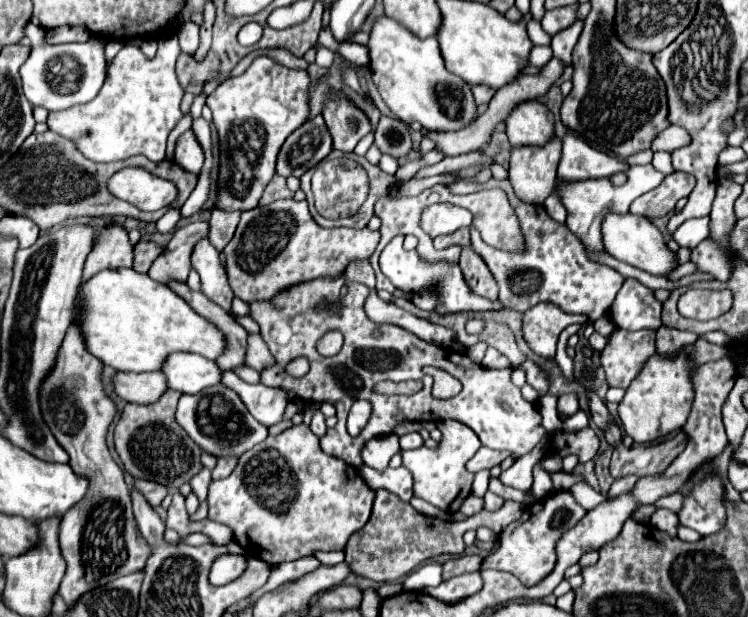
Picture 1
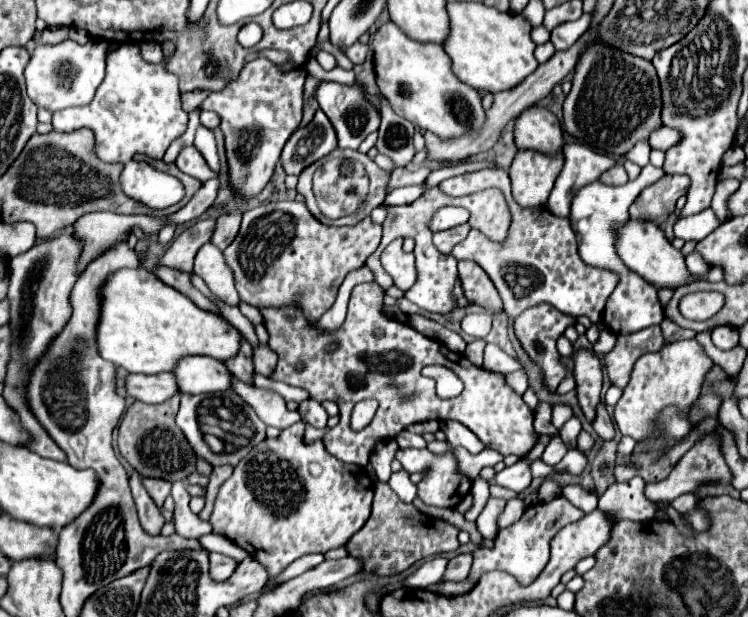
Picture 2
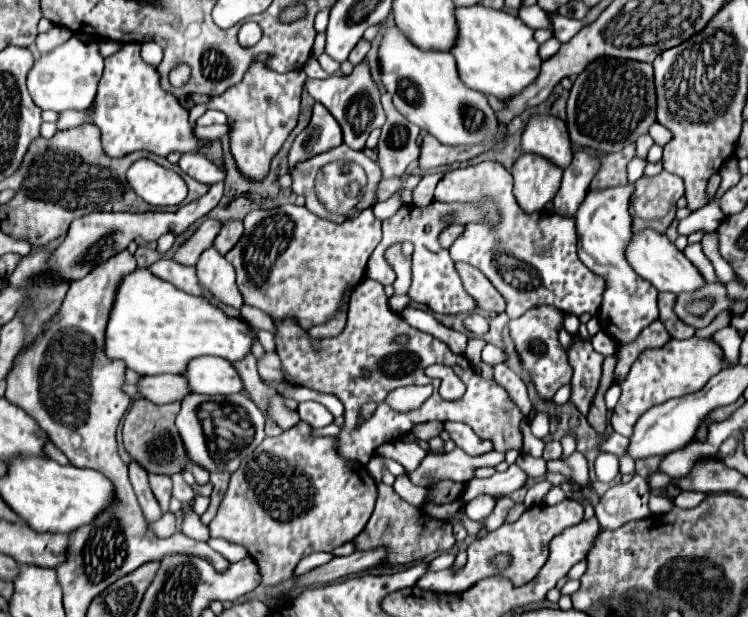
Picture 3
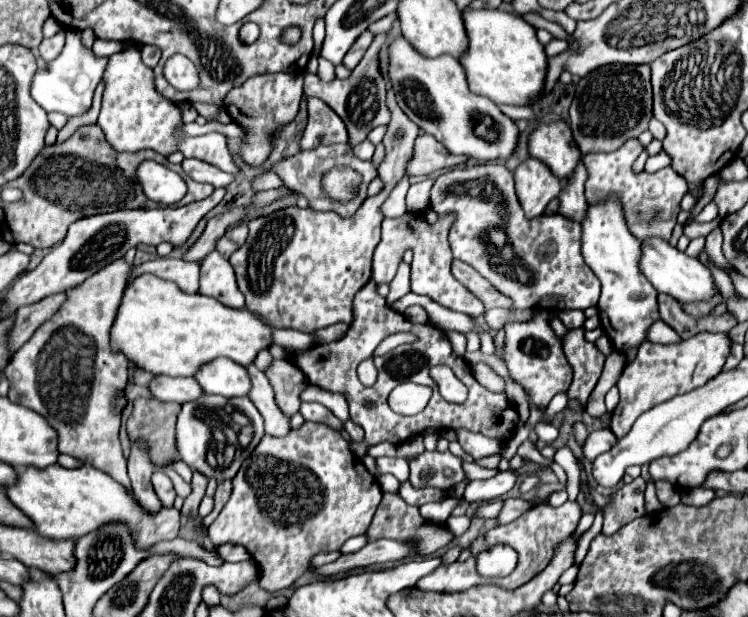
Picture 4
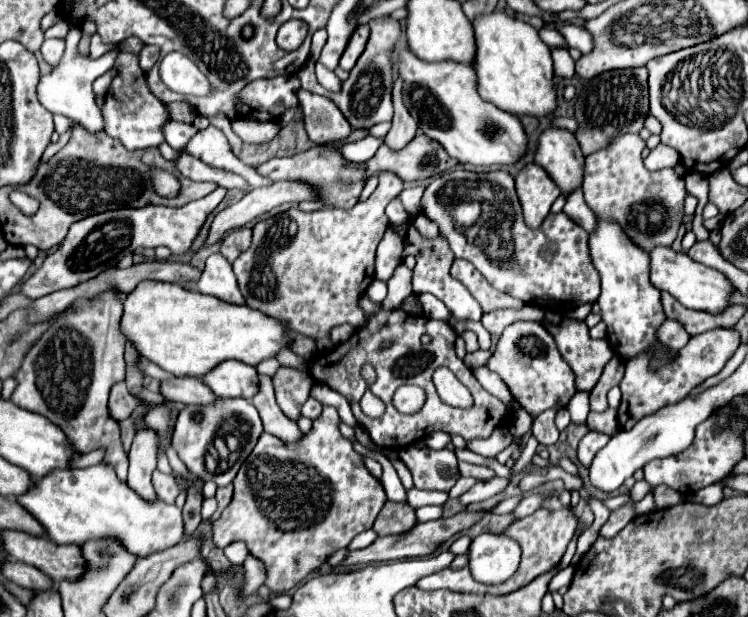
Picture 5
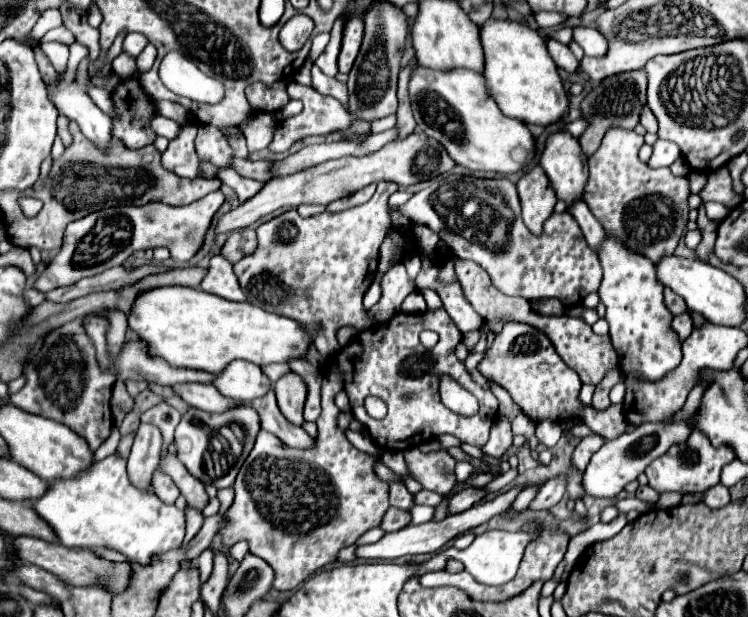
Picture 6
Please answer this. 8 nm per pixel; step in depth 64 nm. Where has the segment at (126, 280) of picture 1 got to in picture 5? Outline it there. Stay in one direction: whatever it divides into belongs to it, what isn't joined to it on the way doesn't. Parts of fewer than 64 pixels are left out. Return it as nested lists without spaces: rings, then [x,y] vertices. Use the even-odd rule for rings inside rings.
[[[144,280],[128,294],[124,302],[122,332],[126,334],[128,340],[134,342],[136,350],[144,358],[158,364],[160,368],[168,370],[174,376],[204,376],[204,372],[210,372],[212,368],[216,368],[216,364],[224,360],[240,360],[240,362],[256,366],[262,360],[276,358],[280,350],[290,348],[292,344],[292,338],[288,336],[290,328],[282,320],[264,316],[264,312],[256,312],[254,308],[248,308],[246,304],[242,306],[228,304],[220,298],[214,298],[196,290],[180,288],[180,284],[156,282],[156,280]]]

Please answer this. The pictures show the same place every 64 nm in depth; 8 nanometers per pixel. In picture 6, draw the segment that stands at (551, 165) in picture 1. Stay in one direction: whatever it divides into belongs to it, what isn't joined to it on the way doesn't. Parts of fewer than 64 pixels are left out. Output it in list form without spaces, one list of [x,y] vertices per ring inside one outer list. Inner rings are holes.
[[[536,166],[518,180],[516,188],[518,188],[520,204],[522,204],[522,220],[532,234],[540,236],[544,220],[552,216],[554,206],[558,202],[550,186],[550,180],[544,174],[544,170]]]

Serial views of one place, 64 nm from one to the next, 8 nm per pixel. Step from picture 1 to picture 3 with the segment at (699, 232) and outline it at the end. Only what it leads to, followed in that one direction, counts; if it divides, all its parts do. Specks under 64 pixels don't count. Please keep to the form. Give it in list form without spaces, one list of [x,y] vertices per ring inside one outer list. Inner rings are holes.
[[[716,200],[708,202],[704,208],[692,212],[688,218],[680,220],[678,224],[678,232],[688,236],[692,234],[694,230],[706,230],[706,232],[712,232],[720,226],[720,222],[724,220],[724,214],[720,210],[720,206],[716,204]]]

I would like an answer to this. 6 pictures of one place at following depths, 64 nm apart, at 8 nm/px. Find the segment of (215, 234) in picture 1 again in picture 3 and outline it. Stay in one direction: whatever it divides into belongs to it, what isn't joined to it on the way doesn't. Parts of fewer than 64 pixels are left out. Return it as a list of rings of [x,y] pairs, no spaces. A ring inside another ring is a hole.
[[[240,220],[224,222],[220,234],[218,234],[216,240],[214,240],[214,248],[216,248],[222,256],[226,256],[226,254],[238,244],[238,240],[240,240],[242,234],[244,234],[244,226],[242,226]]]

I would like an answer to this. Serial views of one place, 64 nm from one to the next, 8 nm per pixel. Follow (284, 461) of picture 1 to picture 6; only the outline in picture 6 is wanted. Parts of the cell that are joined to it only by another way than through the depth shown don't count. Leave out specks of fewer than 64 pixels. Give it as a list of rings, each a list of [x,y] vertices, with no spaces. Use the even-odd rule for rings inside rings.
[[[326,370],[324,372],[324,378],[322,378],[322,414],[320,414],[320,418],[318,418],[318,440],[316,440],[316,446],[312,448],[312,450],[290,450],[290,448],[286,448],[274,434],[270,434],[270,432],[266,432],[266,430],[260,430],[258,432],[258,436],[256,436],[256,444],[254,444],[254,448],[252,448],[252,452],[250,452],[250,456],[246,458],[246,462],[244,462],[244,466],[240,468],[240,472],[238,472],[238,476],[236,476],[236,482],[234,482],[234,490],[236,490],[236,498],[234,498],[234,504],[230,506],[230,510],[226,512],[226,518],[228,518],[228,526],[222,530],[222,540],[224,540],[224,544],[226,546],[232,546],[232,544],[236,544],[236,542],[240,542],[240,540],[248,540],[250,542],[250,552],[254,554],[254,556],[260,556],[260,558],[264,558],[272,568],[274,568],[274,572],[276,572],[276,580],[274,580],[274,588],[276,590],[294,590],[294,588],[298,588],[300,584],[304,584],[306,582],[306,578],[310,578],[318,568],[322,568],[322,566],[326,566],[326,564],[332,564],[332,562],[336,562],[338,560],[338,552],[342,550],[342,548],[346,548],[346,546],[352,546],[364,532],[368,532],[370,528],[376,528],[376,526],[380,526],[380,520],[384,518],[384,512],[390,508],[390,502],[388,502],[388,498],[390,498],[390,486],[388,486],[388,482],[382,482],[378,476],[376,476],[376,472],[374,472],[374,466],[376,466],[376,458],[374,456],[370,456],[370,454],[364,454],[364,452],[360,452],[360,450],[356,450],[350,442],[348,442],[348,438],[344,436],[344,432],[340,432],[340,428],[336,426],[336,416],[338,416],[338,406],[334,404],[334,396],[342,390],[342,380],[340,380],[340,370]]]

